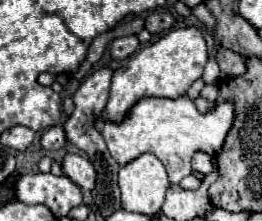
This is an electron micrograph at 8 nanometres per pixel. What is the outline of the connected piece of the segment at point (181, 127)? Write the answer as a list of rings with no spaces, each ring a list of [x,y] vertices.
[[[140,98],[132,110],[120,122],[104,120],[100,134],[104,136],[112,158],[124,166],[144,152],[156,154],[168,170],[170,182],[180,184],[184,176],[190,174],[190,160],[196,150],[216,154],[232,126],[234,110],[230,102],[212,106],[208,114],[200,114],[192,100],[180,98]]]

